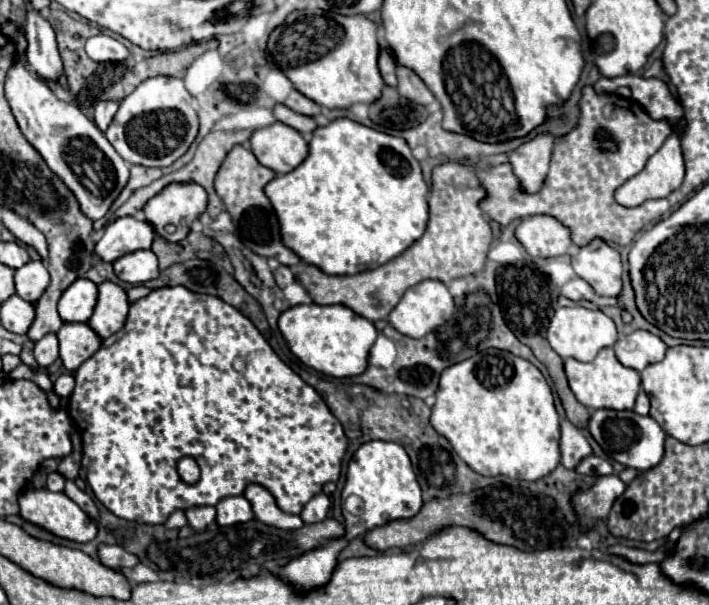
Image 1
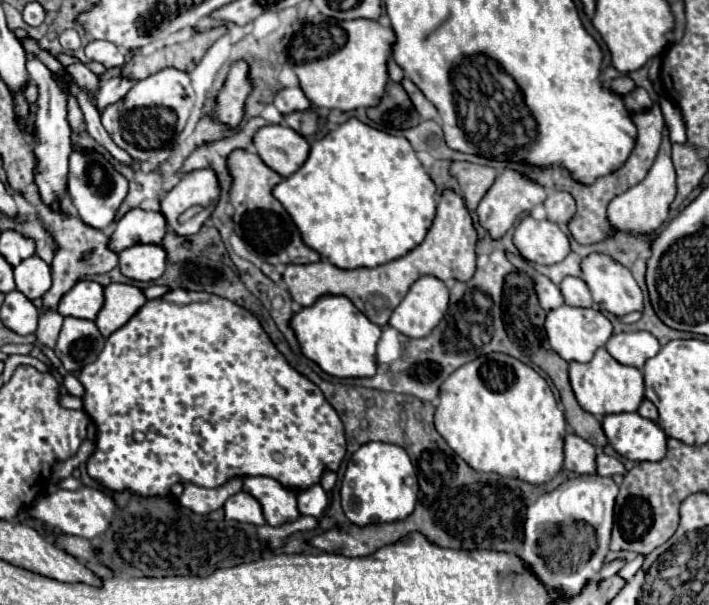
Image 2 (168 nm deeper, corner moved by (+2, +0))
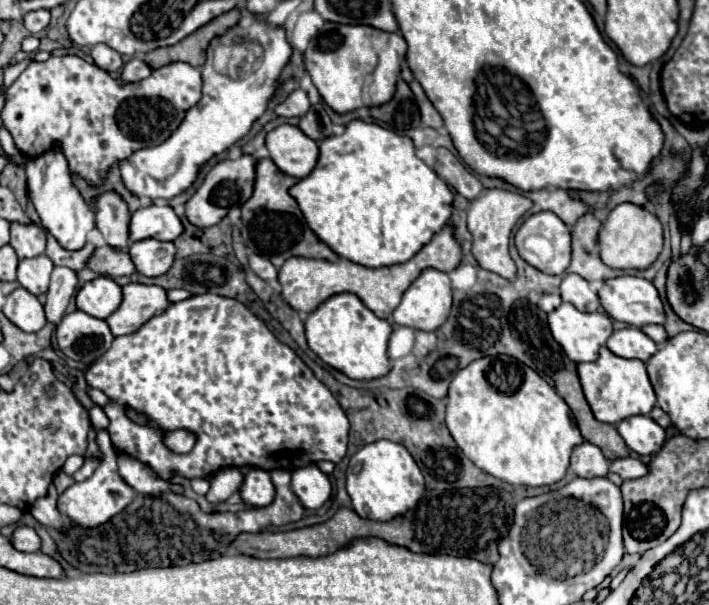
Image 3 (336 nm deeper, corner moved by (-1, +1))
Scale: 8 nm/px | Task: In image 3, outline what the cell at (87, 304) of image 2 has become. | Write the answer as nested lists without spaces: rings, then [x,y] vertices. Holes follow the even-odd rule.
[[[98,276],[86,282],[76,294],[78,310],[94,318],[108,318],[120,306],[120,300],[122,300],[122,290],[108,276]]]

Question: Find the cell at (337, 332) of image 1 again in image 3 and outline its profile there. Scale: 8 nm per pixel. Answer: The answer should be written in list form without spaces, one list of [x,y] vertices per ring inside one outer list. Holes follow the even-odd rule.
[[[334,294],[330,296],[326,302],[322,302],[314,312],[308,314],[306,322],[306,340],[308,340],[308,346],[312,348],[312,352],[318,354],[318,358],[340,370],[342,374],[346,374],[348,378],[354,378],[354,380],[374,380],[374,378],[380,378],[384,374],[388,374],[390,370],[390,360],[388,360],[388,354],[386,354],[386,344],[388,344],[388,338],[390,338],[390,332],[392,332],[392,326],[388,320],[382,320],[378,316],[374,316],[362,302],[356,294]]]

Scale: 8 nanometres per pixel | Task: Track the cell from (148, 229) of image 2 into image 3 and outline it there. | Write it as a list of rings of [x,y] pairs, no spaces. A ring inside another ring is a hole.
[[[152,204],[148,208],[140,208],[132,214],[130,218],[130,240],[146,240],[146,238],[156,238],[156,240],[176,240],[182,234],[182,224],[180,218],[174,214],[174,210],[164,204]]]

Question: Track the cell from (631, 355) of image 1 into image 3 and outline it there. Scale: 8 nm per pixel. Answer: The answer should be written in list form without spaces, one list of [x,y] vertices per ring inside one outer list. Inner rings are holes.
[[[624,328],[612,332],[606,346],[620,358],[638,358],[646,362],[652,354],[656,354],[656,342],[650,340],[640,328]]]

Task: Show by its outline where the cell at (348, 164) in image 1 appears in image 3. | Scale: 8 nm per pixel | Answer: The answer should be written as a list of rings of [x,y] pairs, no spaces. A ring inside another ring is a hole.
[[[352,120],[340,136],[324,138],[320,142],[320,158],[314,170],[298,180],[288,192],[300,204],[306,224],[320,240],[324,240],[324,244],[328,244],[340,258],[368,268],[394,266],[410,260],[438,230],[442,230],[452,214],[450,188],[416,156],[412,140],[392,129],[366,124],[362,120]]]

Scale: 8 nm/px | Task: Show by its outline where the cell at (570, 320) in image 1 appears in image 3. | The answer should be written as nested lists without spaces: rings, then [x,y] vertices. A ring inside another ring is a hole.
[[[562,302],[548,314],[548,326],[554,340],[572,362],[594,362],[598,350],[612,334],[612,320],[600,312],[580,312]]]

